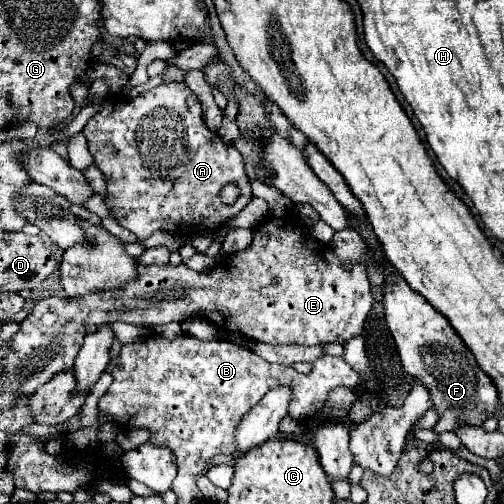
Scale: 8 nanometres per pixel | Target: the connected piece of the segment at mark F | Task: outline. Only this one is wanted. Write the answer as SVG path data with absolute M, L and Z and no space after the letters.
M389 274L385 278L383 308L385 308L387 328L397 344L397 352L401 356L405 372L415 376L421 384L427 384L431 398L433 398L433 408L441 414L441 420L435 426L437 432L451 432L455 424L483 424L487 416L499 410L499 396L497 396L497 388L493 386L491 378L481 368L477 368L473 354L465 348L461 338L455 334L449 320L441 312L437 312L419 292L411 290L411 286L403 280L403 276Z

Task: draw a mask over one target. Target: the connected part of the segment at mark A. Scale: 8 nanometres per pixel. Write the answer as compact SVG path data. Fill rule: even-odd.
M161 84L153 90L141 92L135 98L111 94L103 102L103 108L89 118L83 130L93 162L107 180L105 202L109 210L117 222L139 240L149 238L155 230L167 230L177 236L183 236L183 228L189 234L217 230L253 198L249 178L243 170L243 158L239 156L237 148L221 142L221 138L205 126L201 104L185 84ZM225 184L235 184L241 192L231 206L221 200L221 190Z

